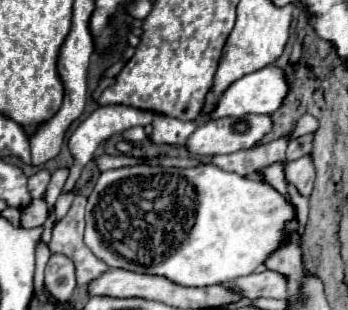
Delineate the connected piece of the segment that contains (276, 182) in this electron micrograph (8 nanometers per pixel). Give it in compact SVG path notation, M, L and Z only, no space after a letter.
M274 162L274 164L268 164L264 168L258 170L258 174L264 176L264 184L272 186L276 192L280 192L286 202L290 202L290 196L288 196L288 190L286 190L286 180L284 180L284 164L282 162Z

